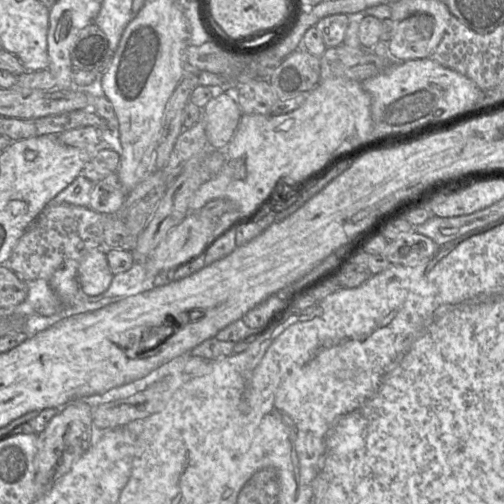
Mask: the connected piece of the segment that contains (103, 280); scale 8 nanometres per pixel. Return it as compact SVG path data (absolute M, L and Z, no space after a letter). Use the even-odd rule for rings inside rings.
M92 249L79 261L78 282L88 296L98 296L105 292L113 276L107 260L107 251Z

